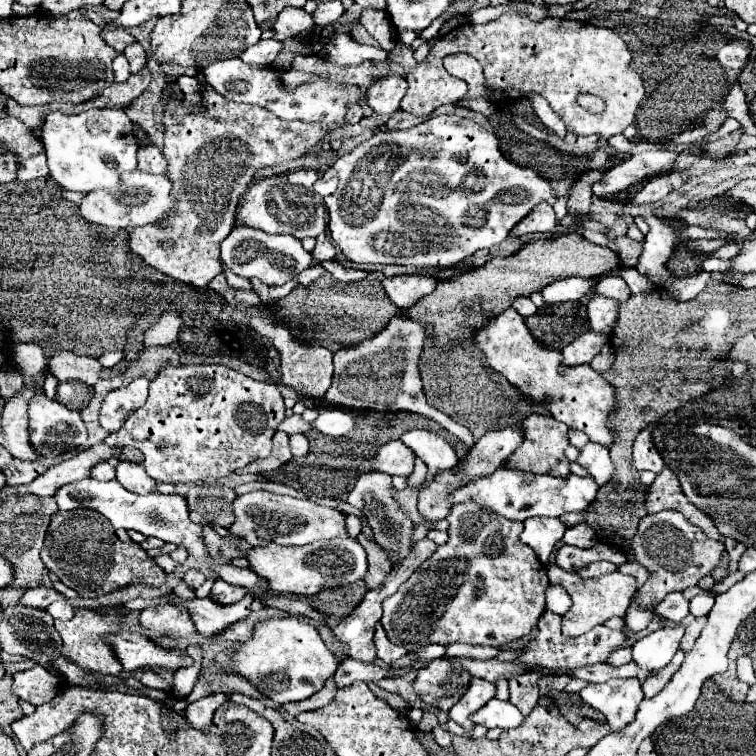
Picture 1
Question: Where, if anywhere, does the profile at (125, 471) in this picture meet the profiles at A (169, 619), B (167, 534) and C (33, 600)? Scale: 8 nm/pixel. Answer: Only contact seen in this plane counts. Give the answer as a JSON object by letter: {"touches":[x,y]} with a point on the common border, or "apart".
{"A":"apart","B":{"touches":[133,491]},"C":"apart"}

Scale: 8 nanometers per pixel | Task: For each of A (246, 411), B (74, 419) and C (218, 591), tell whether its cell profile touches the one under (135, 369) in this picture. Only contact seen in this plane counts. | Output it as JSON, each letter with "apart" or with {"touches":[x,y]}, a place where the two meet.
{"A":{"touches":[164,366]},"B":"apart","C":"apart"}

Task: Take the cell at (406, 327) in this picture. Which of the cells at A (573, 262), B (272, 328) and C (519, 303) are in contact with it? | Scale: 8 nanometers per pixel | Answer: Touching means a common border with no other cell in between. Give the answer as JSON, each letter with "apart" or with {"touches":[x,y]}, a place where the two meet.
{"A":{"touches":[418,321]},"B":{"touches":[332,376]},"C":"apart"}

